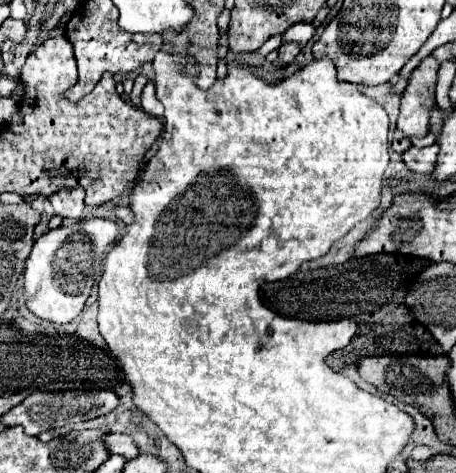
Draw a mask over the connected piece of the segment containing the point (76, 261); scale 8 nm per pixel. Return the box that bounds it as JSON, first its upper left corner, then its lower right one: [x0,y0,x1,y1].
[24,219,120,323]

